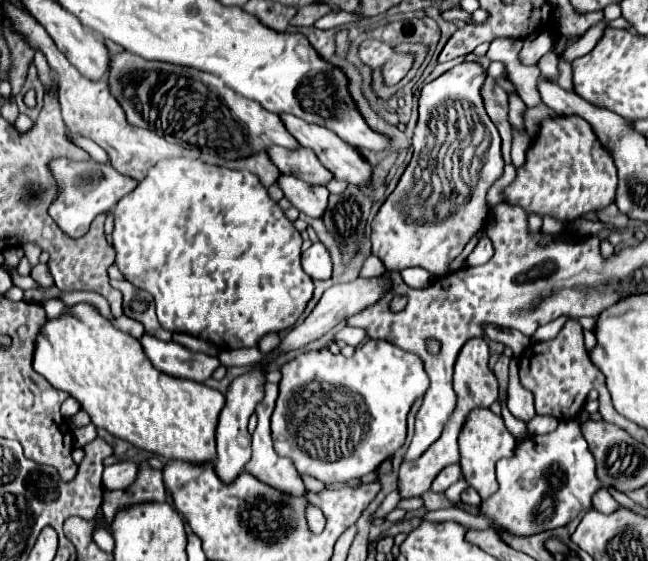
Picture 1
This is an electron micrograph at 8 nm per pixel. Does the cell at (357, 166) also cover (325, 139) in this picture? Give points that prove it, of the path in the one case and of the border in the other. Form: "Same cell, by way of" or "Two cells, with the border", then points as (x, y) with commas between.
Same cell, by way of (342, 152)

